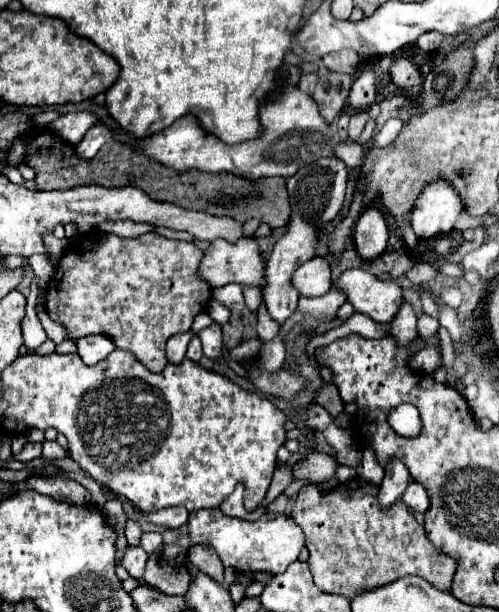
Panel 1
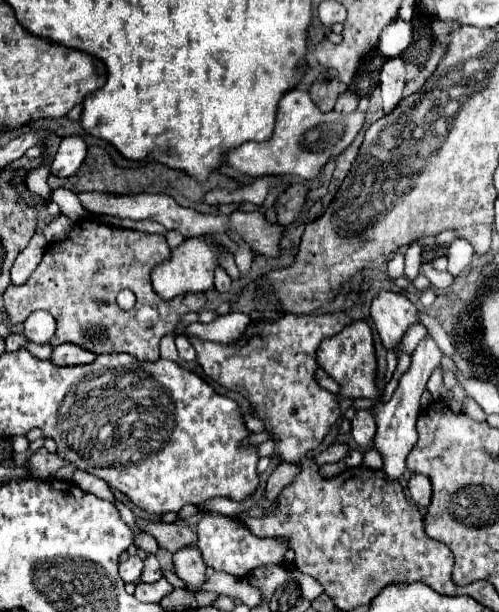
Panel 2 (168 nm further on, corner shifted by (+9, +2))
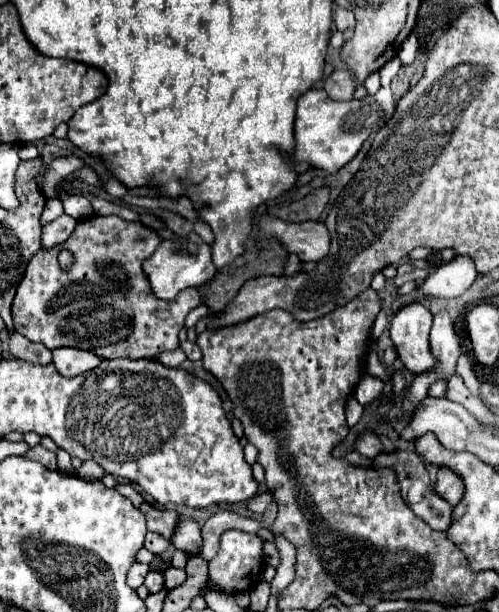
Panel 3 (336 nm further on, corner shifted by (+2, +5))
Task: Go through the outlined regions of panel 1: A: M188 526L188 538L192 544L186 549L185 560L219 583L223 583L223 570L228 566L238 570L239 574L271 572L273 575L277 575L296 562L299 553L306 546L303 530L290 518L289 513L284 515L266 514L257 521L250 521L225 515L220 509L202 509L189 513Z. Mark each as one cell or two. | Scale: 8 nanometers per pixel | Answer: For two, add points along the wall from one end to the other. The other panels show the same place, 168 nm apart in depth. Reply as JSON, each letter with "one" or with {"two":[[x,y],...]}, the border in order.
{"A":{"two":[[192,543],[197,542],[211,547],[224,567]]}}

